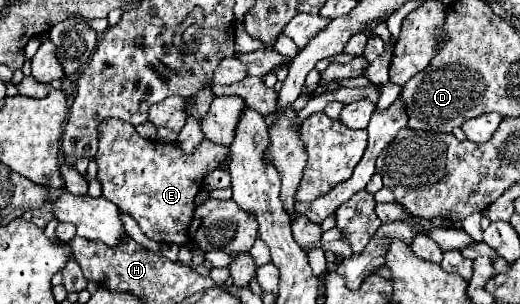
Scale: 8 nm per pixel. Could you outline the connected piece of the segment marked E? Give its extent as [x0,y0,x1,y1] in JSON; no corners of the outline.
[96,117,228,245]

